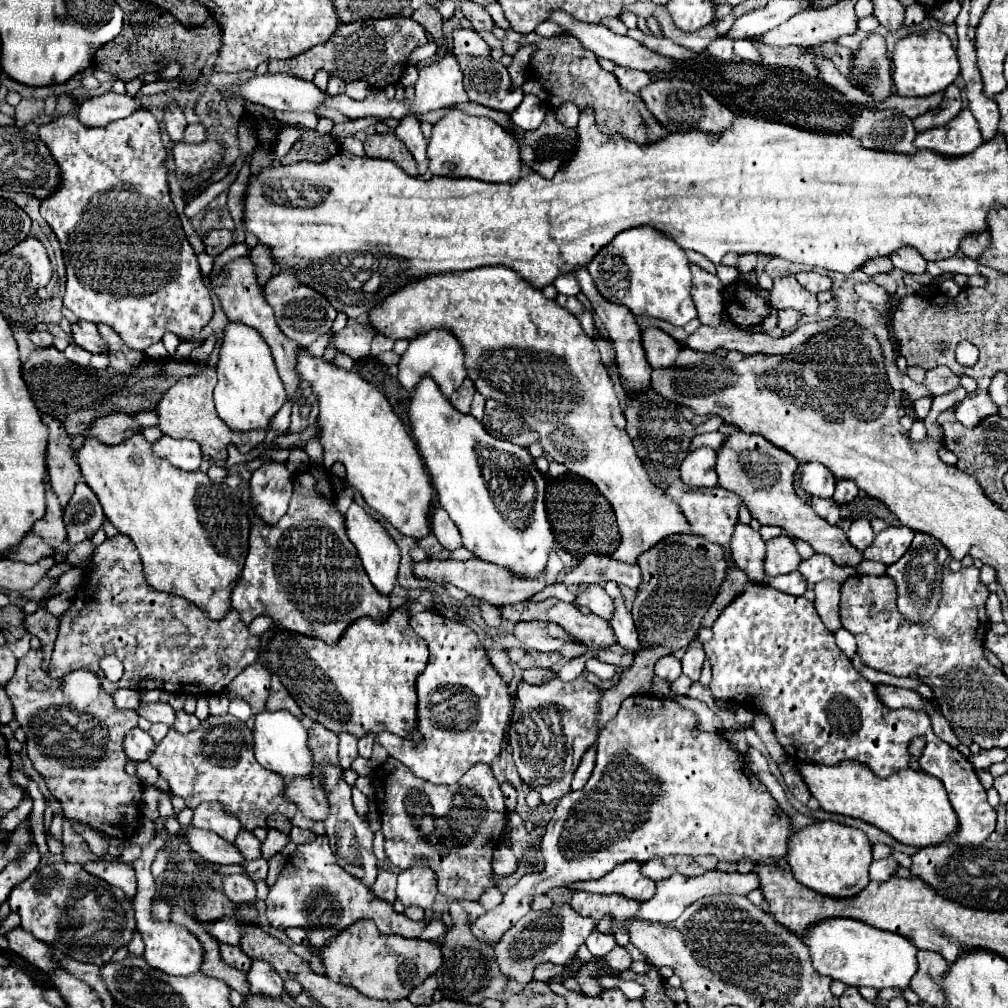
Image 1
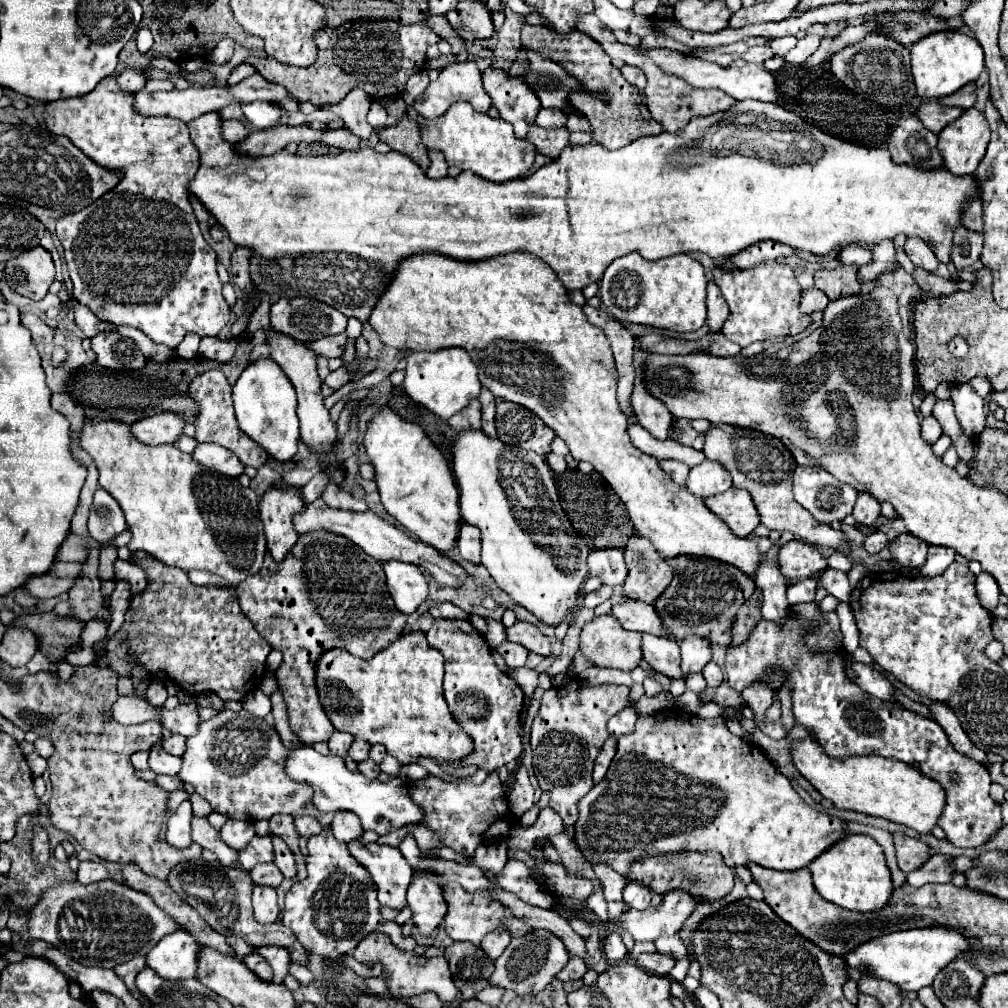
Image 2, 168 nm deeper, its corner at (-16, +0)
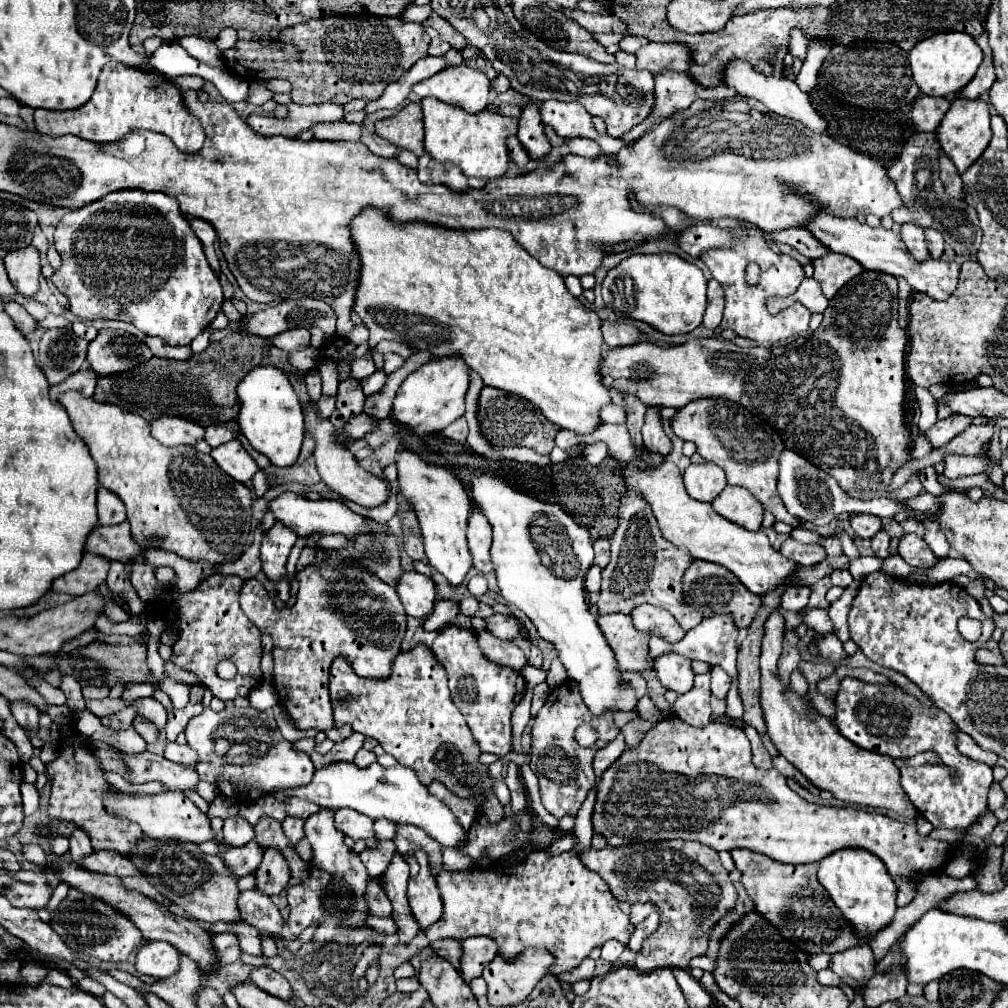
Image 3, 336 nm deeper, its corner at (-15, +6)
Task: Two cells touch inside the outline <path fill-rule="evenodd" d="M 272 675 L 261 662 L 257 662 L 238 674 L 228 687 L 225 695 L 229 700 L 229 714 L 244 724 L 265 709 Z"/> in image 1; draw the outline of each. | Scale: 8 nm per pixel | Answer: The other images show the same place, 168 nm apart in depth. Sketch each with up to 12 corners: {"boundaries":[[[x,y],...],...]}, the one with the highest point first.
{"boundaries":[[[261,662],[238,674],[225,695],[265,709],[272,675]],[[244,700],[229,703],[229,714],[244,724],[253,716]]]}

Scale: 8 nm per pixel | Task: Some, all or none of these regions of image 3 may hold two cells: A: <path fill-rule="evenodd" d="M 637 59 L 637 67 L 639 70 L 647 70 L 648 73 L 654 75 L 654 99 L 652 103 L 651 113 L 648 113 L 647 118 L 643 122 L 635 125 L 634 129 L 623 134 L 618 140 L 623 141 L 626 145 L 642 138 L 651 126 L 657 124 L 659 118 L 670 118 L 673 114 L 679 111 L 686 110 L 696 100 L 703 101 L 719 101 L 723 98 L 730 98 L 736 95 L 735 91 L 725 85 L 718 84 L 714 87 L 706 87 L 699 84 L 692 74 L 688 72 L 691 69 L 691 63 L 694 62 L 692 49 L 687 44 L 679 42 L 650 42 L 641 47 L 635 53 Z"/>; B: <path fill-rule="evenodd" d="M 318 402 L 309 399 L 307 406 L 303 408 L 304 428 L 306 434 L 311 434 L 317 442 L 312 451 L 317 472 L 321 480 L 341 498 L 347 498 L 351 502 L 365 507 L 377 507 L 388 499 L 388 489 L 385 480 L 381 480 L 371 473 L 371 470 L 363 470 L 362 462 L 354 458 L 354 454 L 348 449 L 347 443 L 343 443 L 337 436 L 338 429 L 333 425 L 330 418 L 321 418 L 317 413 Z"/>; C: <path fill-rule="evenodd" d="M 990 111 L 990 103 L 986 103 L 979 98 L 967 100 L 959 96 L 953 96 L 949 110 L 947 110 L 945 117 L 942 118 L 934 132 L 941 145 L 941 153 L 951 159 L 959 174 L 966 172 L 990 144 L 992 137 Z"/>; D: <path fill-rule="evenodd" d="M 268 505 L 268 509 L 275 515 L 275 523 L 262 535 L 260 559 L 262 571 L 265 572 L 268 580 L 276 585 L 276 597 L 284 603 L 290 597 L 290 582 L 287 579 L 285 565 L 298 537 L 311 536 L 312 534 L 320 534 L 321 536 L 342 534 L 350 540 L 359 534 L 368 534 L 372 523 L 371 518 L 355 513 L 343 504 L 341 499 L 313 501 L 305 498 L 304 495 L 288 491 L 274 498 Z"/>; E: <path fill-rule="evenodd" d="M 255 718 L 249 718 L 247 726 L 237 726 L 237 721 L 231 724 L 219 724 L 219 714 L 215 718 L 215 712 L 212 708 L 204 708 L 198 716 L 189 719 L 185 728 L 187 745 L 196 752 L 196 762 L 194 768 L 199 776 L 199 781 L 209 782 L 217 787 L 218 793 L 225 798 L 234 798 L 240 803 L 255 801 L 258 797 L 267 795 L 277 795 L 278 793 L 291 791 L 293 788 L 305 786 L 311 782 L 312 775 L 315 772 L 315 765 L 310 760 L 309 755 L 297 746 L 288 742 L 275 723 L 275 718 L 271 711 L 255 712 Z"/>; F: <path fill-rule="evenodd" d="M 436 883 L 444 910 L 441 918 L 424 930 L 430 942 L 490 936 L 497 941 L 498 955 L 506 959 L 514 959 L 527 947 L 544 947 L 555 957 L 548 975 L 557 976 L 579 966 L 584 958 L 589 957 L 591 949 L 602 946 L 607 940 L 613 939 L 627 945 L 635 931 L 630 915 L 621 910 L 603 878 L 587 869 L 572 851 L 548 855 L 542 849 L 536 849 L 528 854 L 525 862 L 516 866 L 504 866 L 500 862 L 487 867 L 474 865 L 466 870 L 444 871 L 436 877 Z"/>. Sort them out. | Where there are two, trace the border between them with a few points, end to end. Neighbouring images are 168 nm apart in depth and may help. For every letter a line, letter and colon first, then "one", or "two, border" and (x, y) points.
A: two, border (687, 71), (663, 69), (653, 74)
B: one
C: one
D: two, border (275, 521), (278, 520), (284, 523), (297, 537)
E: one
F: one

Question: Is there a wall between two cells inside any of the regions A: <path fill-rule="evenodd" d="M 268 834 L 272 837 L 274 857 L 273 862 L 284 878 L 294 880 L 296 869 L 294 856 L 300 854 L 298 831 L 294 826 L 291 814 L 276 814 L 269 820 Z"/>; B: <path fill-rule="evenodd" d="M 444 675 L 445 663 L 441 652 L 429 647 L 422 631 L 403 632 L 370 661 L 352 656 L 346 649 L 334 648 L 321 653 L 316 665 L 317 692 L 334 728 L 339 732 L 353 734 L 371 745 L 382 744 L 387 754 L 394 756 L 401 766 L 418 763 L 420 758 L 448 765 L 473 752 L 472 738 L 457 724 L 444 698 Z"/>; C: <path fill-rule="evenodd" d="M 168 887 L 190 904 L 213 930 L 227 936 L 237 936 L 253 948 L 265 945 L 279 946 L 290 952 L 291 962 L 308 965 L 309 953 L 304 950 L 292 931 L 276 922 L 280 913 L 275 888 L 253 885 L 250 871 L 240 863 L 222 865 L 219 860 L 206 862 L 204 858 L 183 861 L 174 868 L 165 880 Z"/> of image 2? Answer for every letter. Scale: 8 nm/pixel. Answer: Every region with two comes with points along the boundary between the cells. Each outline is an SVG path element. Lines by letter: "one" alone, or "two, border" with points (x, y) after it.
A: two, border (272, 837), (277, 835), (294, 855)
B: one
C: two, border (253, 885), (250, 895), (252, 915), (264, 924), (275, 922)

